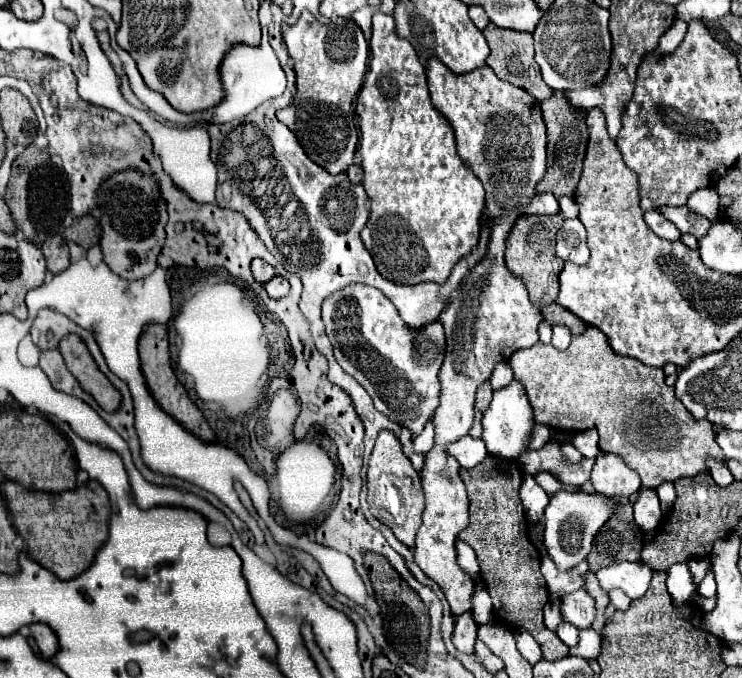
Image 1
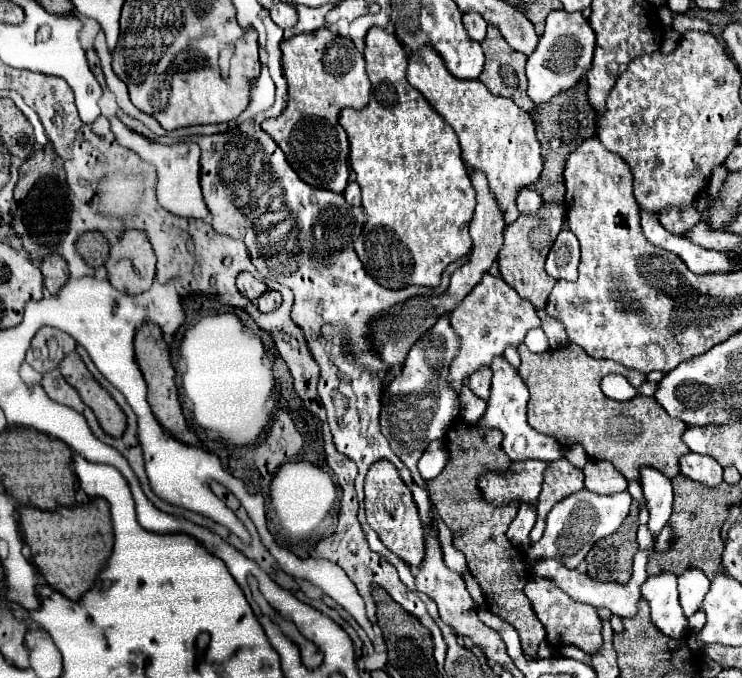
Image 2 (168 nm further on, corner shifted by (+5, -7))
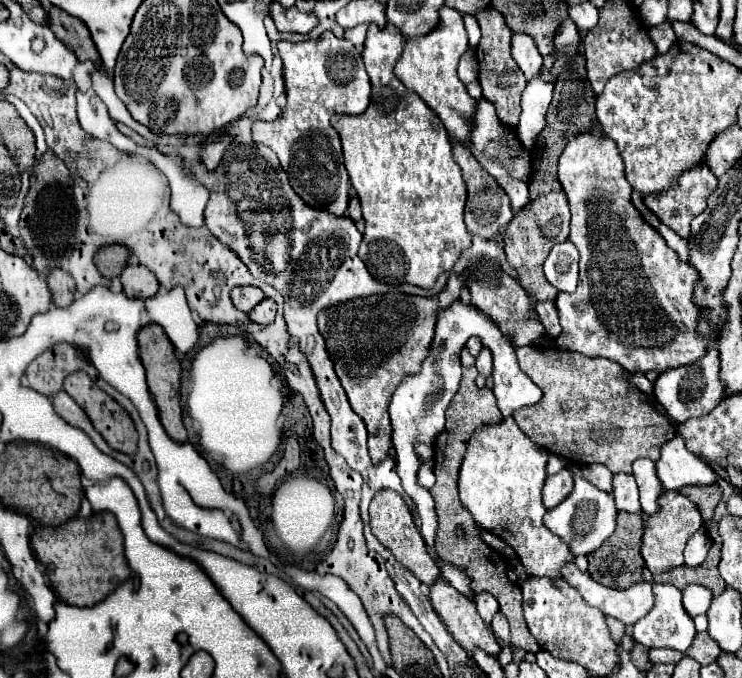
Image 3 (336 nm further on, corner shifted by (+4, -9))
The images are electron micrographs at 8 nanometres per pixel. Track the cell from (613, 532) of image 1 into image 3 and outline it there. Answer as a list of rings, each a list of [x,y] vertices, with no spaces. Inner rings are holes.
[[[619,513],[617,517],[617,529],[615,533],[593,553],[587,555],[589,559],[589,575],[605,585],[605,587],[613,587],[613,589],[627,589],[639,581],[643,581],[641,569],[643,569],[643,557],[641,557],[641,533],[643,533],[643,521],[641,521],[641,513]]]

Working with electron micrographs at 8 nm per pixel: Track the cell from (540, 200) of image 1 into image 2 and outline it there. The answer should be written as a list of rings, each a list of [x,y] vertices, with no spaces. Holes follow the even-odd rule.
[[[528,187],[520,189],[518,193],[520,193],[520,195],[516,195],[516,207],[518,207],[518,211],[522,215],[534,215],[538,211],[538,207],[542,205],[542,197],[536,191],[528,189]]]

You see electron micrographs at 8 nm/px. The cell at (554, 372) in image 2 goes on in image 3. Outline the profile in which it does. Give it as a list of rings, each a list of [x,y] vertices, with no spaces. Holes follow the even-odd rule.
[[[537,345],[517,347],[517,359],[523,373],[529,375],[529,379],[543,391],[543,397],[537,405],[519,409],[513,419],[529,439],[545,447],[549,453],[555,453],[579,465],[603,463],[613,473],[631,473],[631,465],[635,459],[647,457],[657,461],[657,457],[661,457],[661,445],[677,435],[675,425],[655,409],[649,395],[639,391],[631,381],[631,373],[619,367],[615,361],[601,357],[593,359],[577,351],[563,351],[559,347]]]

